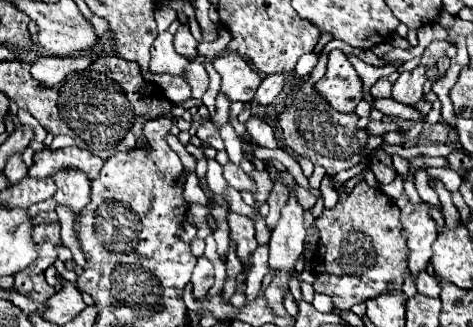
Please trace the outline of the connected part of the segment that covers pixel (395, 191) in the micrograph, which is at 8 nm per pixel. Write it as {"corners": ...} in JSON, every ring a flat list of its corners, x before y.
{"corners":[[397,176,395,182,391,182,389,186,381,186,381,192,387,194,391,200,397,200,403,194,403,180,401,180,401,176]]}

